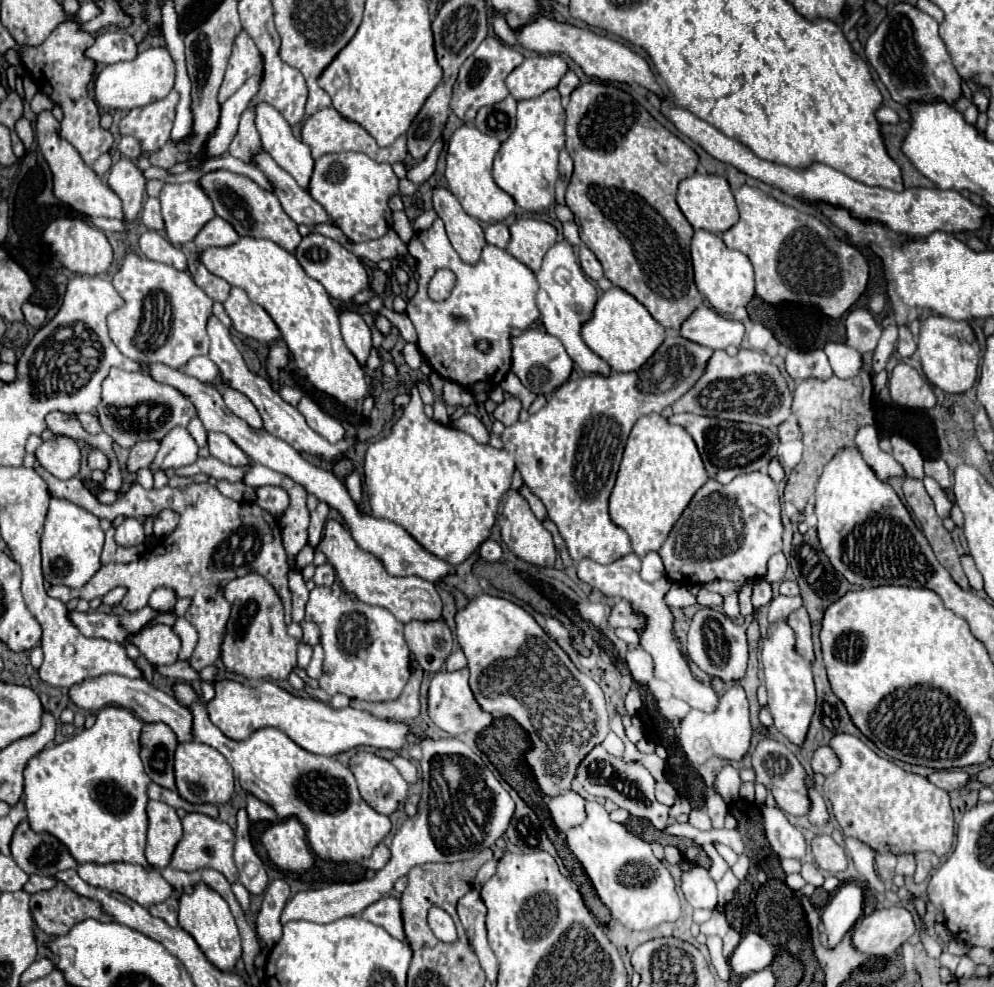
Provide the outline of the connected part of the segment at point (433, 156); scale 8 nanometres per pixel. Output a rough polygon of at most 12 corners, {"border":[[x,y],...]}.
{"border":[[442,138],[430,148],[420,164],[408,170],[406,178],[422,184],[434,174],[442,150]]}

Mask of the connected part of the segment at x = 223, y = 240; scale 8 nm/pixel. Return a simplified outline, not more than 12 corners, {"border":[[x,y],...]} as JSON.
{"border":[[214,216],[194,238],[208,246],[230,246],[238,232],[230,222]]}

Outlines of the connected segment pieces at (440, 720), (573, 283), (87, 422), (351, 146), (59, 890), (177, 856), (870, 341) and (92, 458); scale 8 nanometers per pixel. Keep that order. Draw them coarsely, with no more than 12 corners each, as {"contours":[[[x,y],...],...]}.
{"contours":[[[468,670],[438,672],[428,714],[448,734],[492,722],[468,686]],[[568,240],[536,274],[542,324],[572,362],[610,376],[582,340],[598,300]],[[80,412],[76,418],[86,432],[102,432],[98,418],[90,412]],[[334,108],[302,122],[314,160],[330,152],[364,152],[376,162],[402,162],[406,136],[378,148],[360,124]],[[58,882],[32,894],[32,916],[48,936],[88,918],[112,922],[98,900]],[[186,814],[170,866],[214,868],[238,880],[234,832],[206,814]],[[868,310],[846,316],[846,344],[874,352],[882,328]],[[100,450],[90,452],[92,470],[108,470],[108,456]]]}

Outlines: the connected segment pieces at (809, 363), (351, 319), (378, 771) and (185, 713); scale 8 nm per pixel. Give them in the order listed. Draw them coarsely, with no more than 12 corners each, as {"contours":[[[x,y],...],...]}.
{"contours":[[[790,350],[784,368],[792,380],[828,380],[824,350]],[[348,306],[340,326],[348,350],[364,366],[372,348],[370,328]],[[358,752],[348,762],[362,798],[390,816],[408,794],[392,762]],[[98,676],[68,690],[84,710],[116,704],[178,742],[194,740],[192,712],[142,678]]]}

